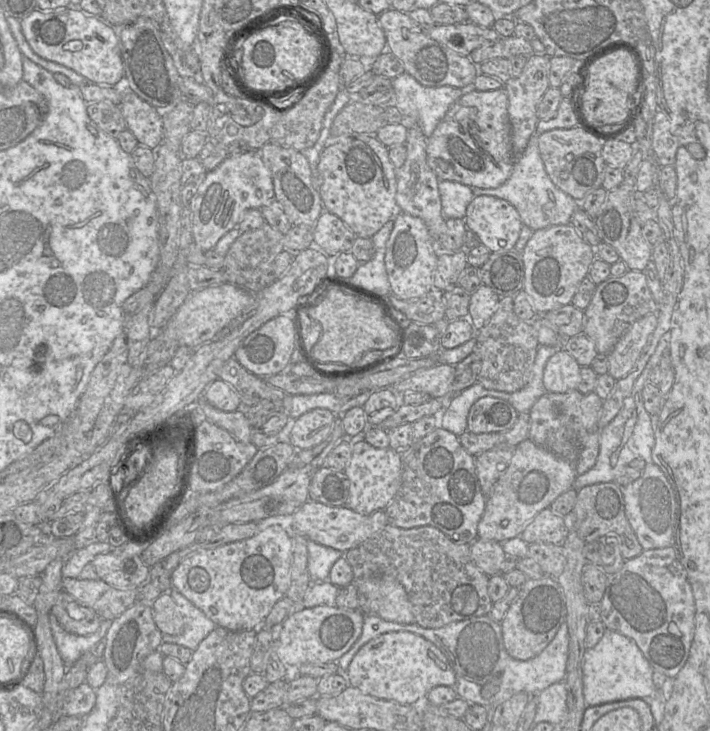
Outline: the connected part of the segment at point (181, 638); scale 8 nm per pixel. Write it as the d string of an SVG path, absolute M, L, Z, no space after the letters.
M171 589L169 593L183 616L185 629L179 635L162 634L162 641L184 646L194 652L217 626L177 590Z

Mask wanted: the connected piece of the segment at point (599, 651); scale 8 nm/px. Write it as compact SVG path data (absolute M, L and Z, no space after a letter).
M606 628L600 641L594 647L586 648L583 656L582 683L586 707L655 695L658 689L652 679L653 672L632 639Z

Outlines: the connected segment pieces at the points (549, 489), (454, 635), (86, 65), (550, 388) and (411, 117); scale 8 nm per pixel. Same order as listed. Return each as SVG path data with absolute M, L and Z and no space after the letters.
M529 438L513 449L513 457L495 483L478 524L478 538L503 543L520 537L526 525L542 510L549 508L562 493L573 487L574 467L565 459L535 445Z
M365 615L362 634L351 649L337 661L338 674L346 676L354 656L370 640L381 634L397 631L413 632L433 643L445 655L455 672L454 689L457 697L470 704L495 708L516 693L537 695L550 685L564 681L566 677L570 638L565 621L541 653L529 660L521 661L507 653L500 622L492 620L488 615L452 622L437 629L423 628L417 623L389 622L375 615Z
M67 7L50 11L35 9L20 25L35 54L72 69L92 84L114 86L125 76L118 30L100 16Z
M559 349L545 365L543 384L547 393L577 390L581 366L566 350Z
M404 72L393 78L394 95L388 105L394 105L402 115L401 124L407 129L419 126L430 137L450 107L464 90L451 87L427 87Z

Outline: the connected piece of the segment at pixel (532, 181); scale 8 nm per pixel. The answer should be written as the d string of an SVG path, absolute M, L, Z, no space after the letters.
M537 135L532 136L523 153L518 158L515 157L512 173L501 186L489 189L470 188L474 196L494 196L508 201L518 211L522 224L533 231L553 225L570 224L573 213L580 207L580 202L554 185L546 173L537 145Z

